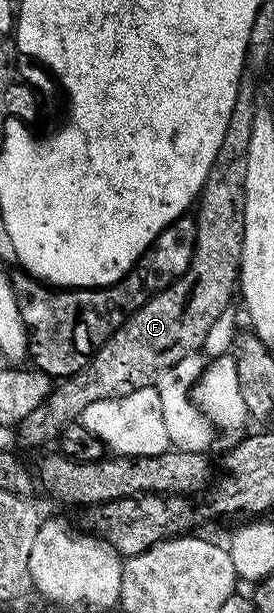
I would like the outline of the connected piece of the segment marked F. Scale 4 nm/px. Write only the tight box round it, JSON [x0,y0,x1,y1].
[16,76,258,445]

